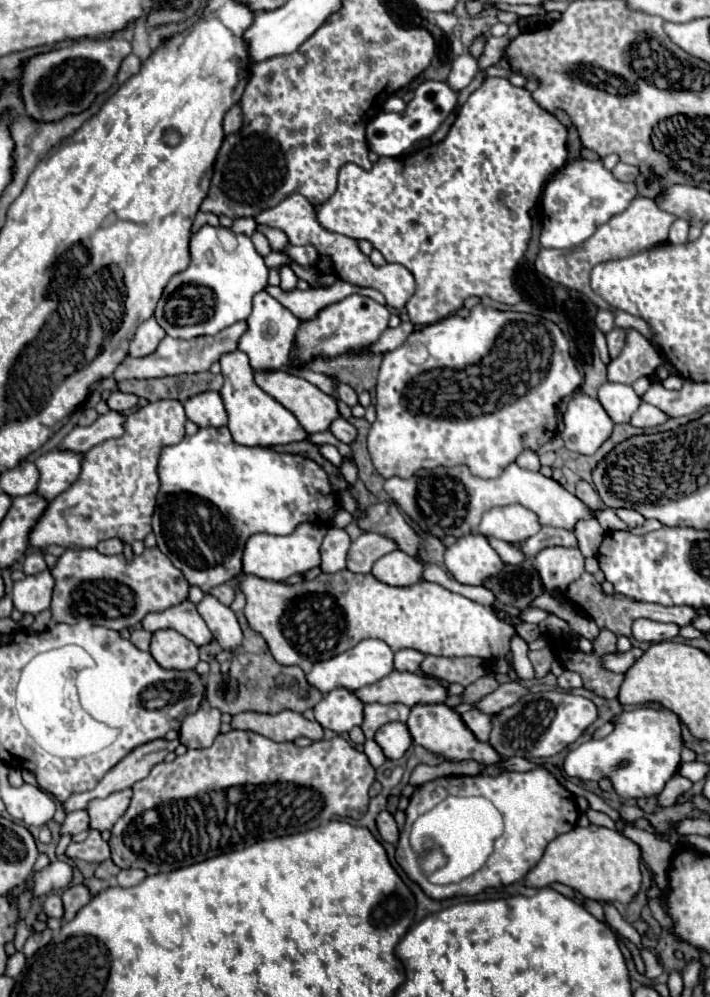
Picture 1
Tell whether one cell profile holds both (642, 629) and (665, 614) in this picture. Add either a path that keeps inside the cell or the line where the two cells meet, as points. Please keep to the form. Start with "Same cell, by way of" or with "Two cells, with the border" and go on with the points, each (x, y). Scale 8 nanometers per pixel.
Two cells, with the border (632, 636), (633, 623), (637, 619), (642, 618), (652, 619), (653, 621), (658, 621), (661, 623), (676, 623), (677, 625), (680, 625), (680, 628)

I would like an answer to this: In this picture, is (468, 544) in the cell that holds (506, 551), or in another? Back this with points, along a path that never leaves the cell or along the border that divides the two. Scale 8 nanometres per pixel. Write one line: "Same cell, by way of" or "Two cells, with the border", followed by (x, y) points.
Two cells, with the border (485, 536), (485, 539), (487, 539), (489, 545), (499, 554), (499, 557), (501, 557), (503, 563), (506, 564)

